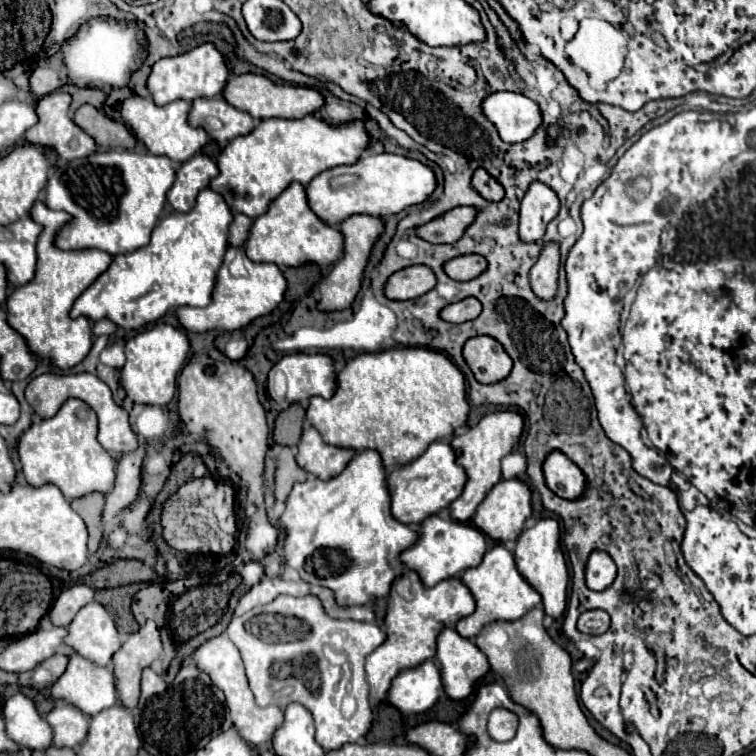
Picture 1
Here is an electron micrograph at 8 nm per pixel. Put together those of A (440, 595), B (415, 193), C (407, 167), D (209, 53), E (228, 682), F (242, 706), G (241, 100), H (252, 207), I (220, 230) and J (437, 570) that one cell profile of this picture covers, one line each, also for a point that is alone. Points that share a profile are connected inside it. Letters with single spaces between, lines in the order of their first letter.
A
B C
D
E F
G
H
I
J

